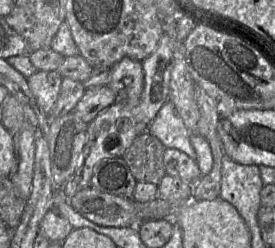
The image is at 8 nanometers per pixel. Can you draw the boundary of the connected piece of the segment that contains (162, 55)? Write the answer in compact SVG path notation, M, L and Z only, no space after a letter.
M163 34L155 51L142 61L144 72L144 88L136 105L116 101L89 123L87 142L84 148L84 159L78 168L82 169L80 185L91 185L94 168L102 160L115 156L123 156L134 139L147 131L150 123L161 107L169 101L169 83L171 62L173 60L174 41Z

